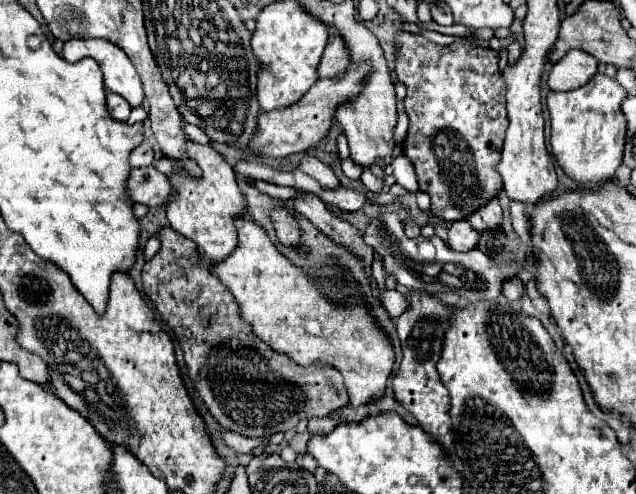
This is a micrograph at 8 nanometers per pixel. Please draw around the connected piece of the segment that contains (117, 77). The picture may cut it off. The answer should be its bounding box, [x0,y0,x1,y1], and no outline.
[62,39,144,107]

